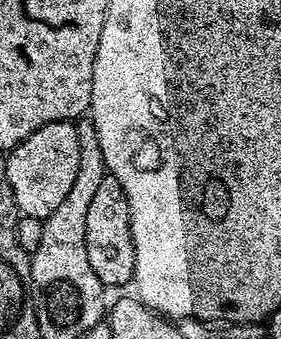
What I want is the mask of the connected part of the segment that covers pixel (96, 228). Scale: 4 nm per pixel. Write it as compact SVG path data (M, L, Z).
M112 176L104 177L98 180L89 203L84 203L83 206L86 216L87 261L91 264L91 272L99 276L102 287L128 287L133 279L134 248L130 236L127 198L119 180L115 180Z

